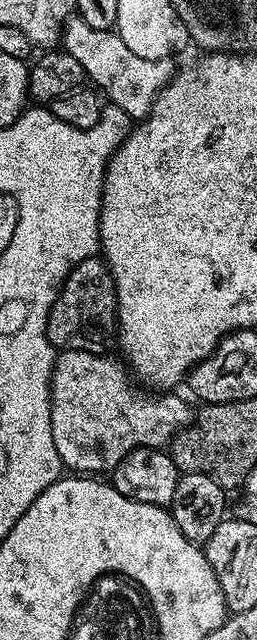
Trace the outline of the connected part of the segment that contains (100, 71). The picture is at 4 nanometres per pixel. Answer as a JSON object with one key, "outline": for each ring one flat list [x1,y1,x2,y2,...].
{"outline":[[80,17,68,20,63,32,63,50,71,53,71,57,75,57,79,65,83,65,86,80,112,106,123,109,130,121,143,121,148,117,161,90,173,80,175,74,173,59,147,61,147,57,131,53,131,49,127,49,127,45,123,45,123,41,117,36,116,30,91,29,91,25,87,25,87,21]]}

